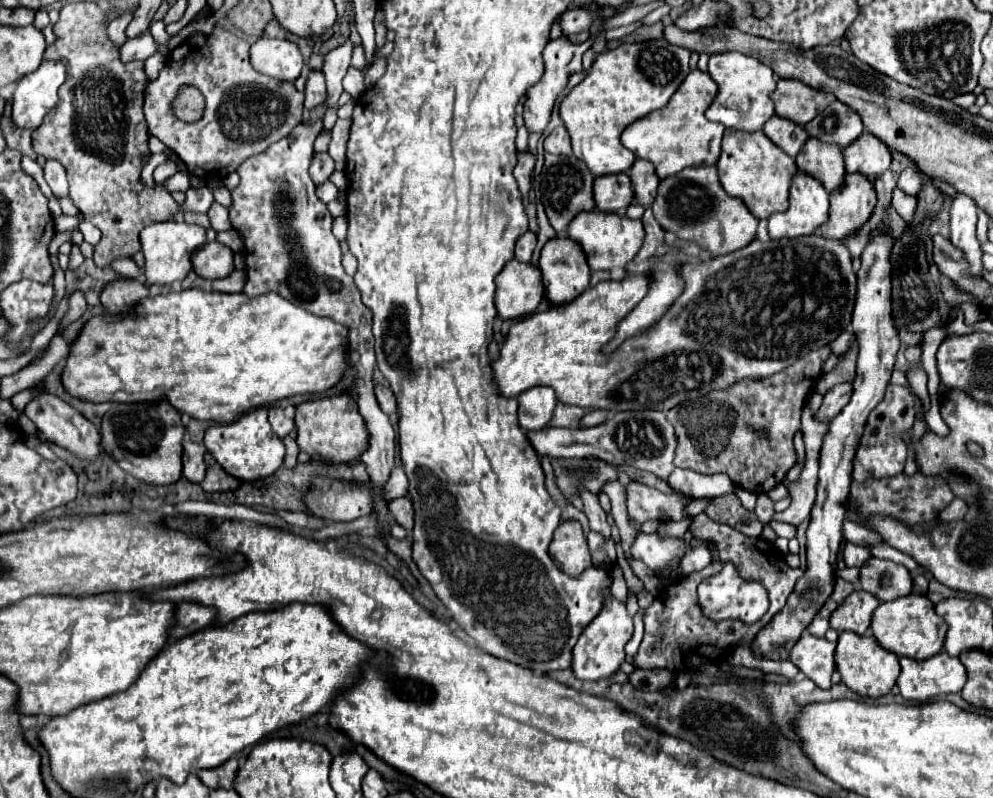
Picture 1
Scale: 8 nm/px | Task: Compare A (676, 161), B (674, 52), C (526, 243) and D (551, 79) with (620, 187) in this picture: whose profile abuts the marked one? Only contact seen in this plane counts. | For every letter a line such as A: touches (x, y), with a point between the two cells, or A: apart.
A: apart
B: touches (610, 173)
C: apart
D: apart

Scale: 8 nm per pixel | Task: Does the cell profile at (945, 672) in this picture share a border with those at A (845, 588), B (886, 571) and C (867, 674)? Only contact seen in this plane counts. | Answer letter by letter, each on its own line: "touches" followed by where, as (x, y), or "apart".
A: apart
B: apart
C: touches (899, 670)

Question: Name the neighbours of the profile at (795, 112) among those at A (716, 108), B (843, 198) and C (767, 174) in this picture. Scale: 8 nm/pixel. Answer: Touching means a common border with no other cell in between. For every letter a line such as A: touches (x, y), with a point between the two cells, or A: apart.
A: touches (770, 97)
B: apart
C: apart

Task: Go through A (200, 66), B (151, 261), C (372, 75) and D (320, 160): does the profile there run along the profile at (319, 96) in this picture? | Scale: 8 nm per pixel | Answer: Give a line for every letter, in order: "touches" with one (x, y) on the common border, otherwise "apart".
A: touches (303, 99)
B: apart
C: apart
D: apart

